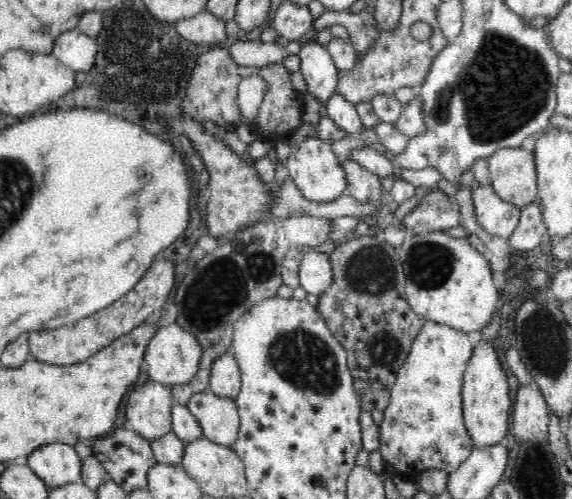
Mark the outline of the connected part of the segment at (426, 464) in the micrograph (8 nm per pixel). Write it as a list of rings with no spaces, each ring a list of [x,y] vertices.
[[[426,321],[426,323],[421,327],[418,335],[415,337],[409,354],[406,356],[405,362],[398,368],[396,379],[394,380],[394,385],[391,390],[391,400],[389,406],[385,408],[385,417],[381,426],[379,426],[379,437],[380,445],[378,452],[383,457],[383,461],[388,467],[391,473],[397,475],[407,476],[409,479],[415,478],[419,473],[425,470],[431,470],[437,468],[438,470],[443,470],[446,474],[453,472],[453,469],[457,468],[461,462],[465,462],[469,458],[469,454],[474,449],[472,448],[473,441],[469,440],[469,435],[465,430],[465,423],[463,423],[463,400],[462,400],[462,384],[464,380],[464,372],[471,359],[474,350],[474,336],[467,334],[463,331],[458,331],[457,329],[451,328],[445,324],[436,323],[433,321]]]

